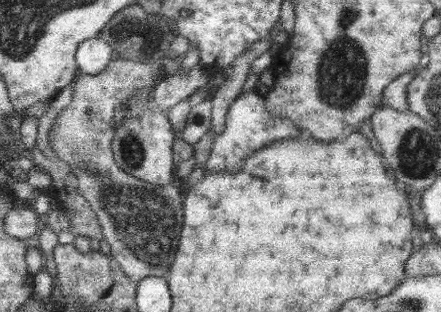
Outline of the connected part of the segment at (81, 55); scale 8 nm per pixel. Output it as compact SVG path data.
M95 37L82 41L75 54L78 73L99 75L111 62L113 48L104 39Z

